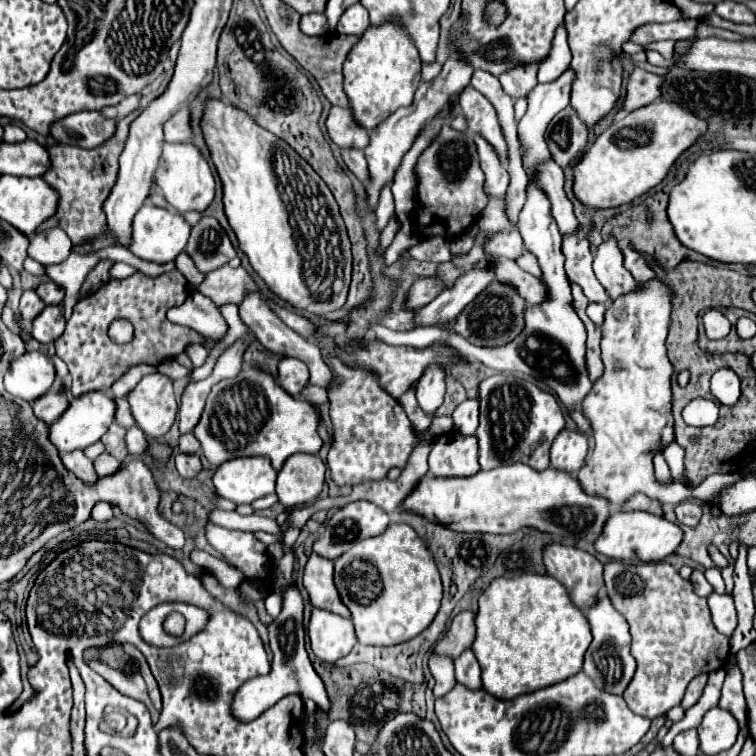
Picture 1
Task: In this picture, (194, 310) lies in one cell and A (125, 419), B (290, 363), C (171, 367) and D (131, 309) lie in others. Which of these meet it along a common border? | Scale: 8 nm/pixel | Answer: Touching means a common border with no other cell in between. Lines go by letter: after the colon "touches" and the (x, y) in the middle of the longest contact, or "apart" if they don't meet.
A: apart
B: apart
C: apart
D: touches (182, 324)

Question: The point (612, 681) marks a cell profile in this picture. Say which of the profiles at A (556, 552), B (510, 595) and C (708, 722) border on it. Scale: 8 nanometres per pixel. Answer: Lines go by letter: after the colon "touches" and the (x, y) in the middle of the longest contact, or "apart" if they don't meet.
A: touches (596, 603)
B: touches (590, 641)
C: apart

